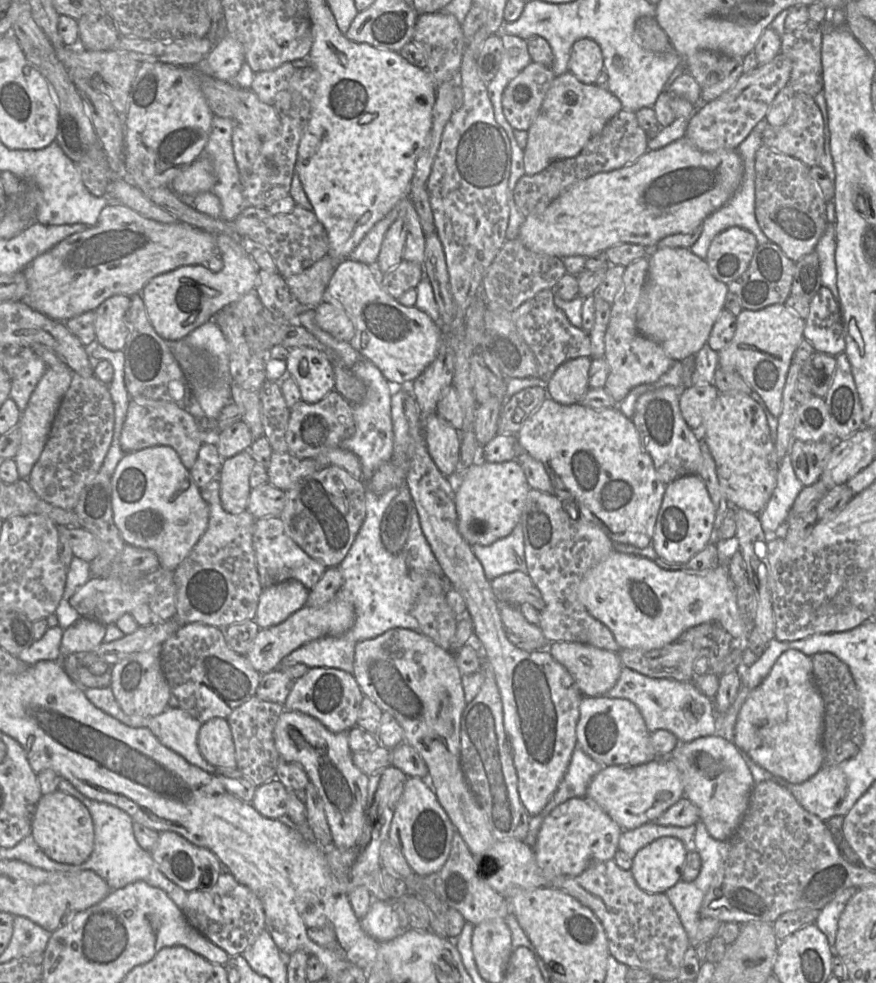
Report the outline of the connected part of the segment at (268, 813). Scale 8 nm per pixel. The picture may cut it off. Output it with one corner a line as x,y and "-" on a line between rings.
273,779
256,787
251,804
266,818
283,819
286,816
288,793
278,779

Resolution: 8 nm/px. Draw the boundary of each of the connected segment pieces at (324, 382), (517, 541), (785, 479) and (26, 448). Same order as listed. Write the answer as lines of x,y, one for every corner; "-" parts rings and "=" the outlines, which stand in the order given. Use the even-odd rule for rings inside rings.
308,347
291,348
285,361
287,375
296,381
302,401
317,403
335,388
332,363
319,350
=
520,522
508,536
498,539
488,546
475,544
471,547
489,581
513,571
527,573
524,534
=
787,453
779,463
772,496
758,514
766,537
777,536
784,529
791,507
803,487
792,468
790,454
=
68,367
64,370
48,368
31,394
26,409
21,414
20,422
16,426
21,432
21,442
14,458
20,479
28,479
41,456
60,403
71,384
72,374
73,372

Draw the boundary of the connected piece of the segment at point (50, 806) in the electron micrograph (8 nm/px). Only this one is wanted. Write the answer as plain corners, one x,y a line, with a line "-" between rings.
59,789
40,798
32,819
31,835
49,858
62,864
82,864
94,849
94,825
88,809

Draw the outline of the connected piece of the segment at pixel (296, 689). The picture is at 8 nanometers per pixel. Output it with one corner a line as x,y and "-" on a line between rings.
317,667
294,682
284,703
285,711
298,711
320,721
334,733
349,731
356,726
360,705
364,697
353,674
335,668

